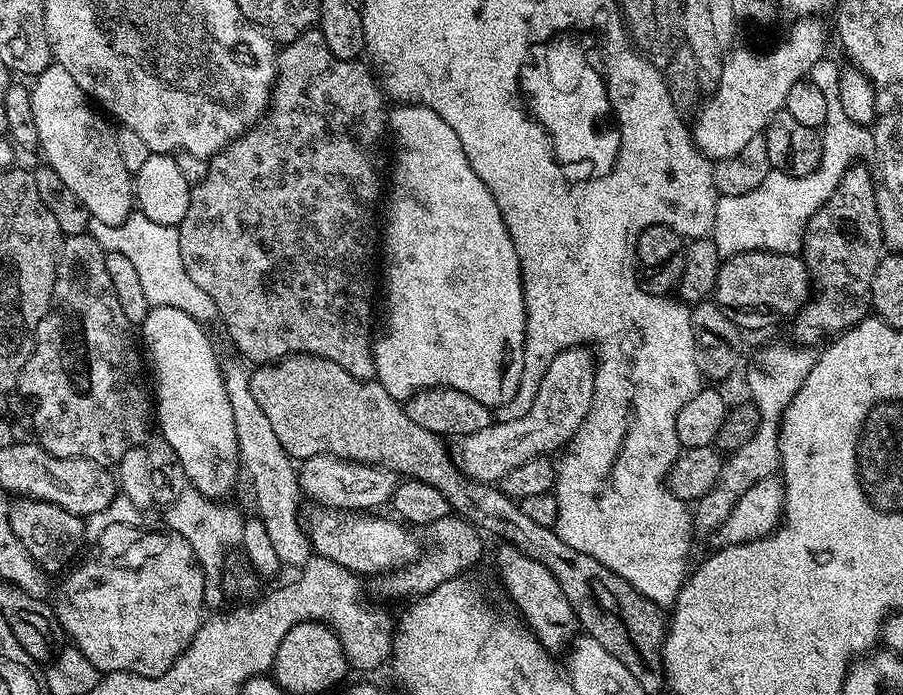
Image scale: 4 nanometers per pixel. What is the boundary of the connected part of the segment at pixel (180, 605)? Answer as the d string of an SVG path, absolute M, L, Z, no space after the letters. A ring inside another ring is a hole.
M132 522L111 524L109 528L100 528L98 534L100 537L92 548L92 556L85 555L63 577L65 580L60 584L60 593L54 599L56 617L64 627L64 635L75 648L86 654L86 658L90 658L90 662L94 662L102 674L166 674L166 670L170 670L170 666L194 638L206 616L204 572L196 561L194 550L190 550L190 542L186 542L186 538L177 532L143 532L135 528Z

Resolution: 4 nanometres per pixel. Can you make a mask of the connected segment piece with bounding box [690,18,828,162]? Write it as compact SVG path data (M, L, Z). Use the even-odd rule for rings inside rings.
M800 18L788 32L788 37L769 56L759 56L740 48L725 59L722 78L716 84L712 96L699 105L695 113L696 125L691 125L692 143L700 153L713 162L728 160L768 127L770 118L781 111L786 102L786 93L794 82L805 79L808 71L825 55L824 43L828 36L820 18Z

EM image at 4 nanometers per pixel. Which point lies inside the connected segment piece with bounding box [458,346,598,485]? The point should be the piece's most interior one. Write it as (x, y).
(564, 397)

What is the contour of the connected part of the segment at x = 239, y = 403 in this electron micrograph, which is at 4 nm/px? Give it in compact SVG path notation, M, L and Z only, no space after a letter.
M236 358L236 361L232 365L227 365L224 368L224 385L226 386L226 398L230 400L230 406L234 410L234 430L238 434L238 450L240 451L240 463L242 465L243 471L248 472L248 480L252 483L252 492L256 495L256 508L258 517L261 522L266 526L266 531L270 534L271 545L274 546L275 553L280 559L281 565L288 566L288 564L296 564L295 566L302 566L313 556L312 542L308 538L308 533L306 531L305 525L302 523L302 516L300 520L300 500L302 501L302 493L300 491L300 478L298 475L297 465L294 463L292 457L286 454L286 450L282 450L282 442L278 442L278 437L275 436L273 428L270 427L270 422L266 418L266 414L262 411L262 406L258 406L257 400L254 399L254 394L250 390L250 378L252 377L249 365L245 363L243 359Z

